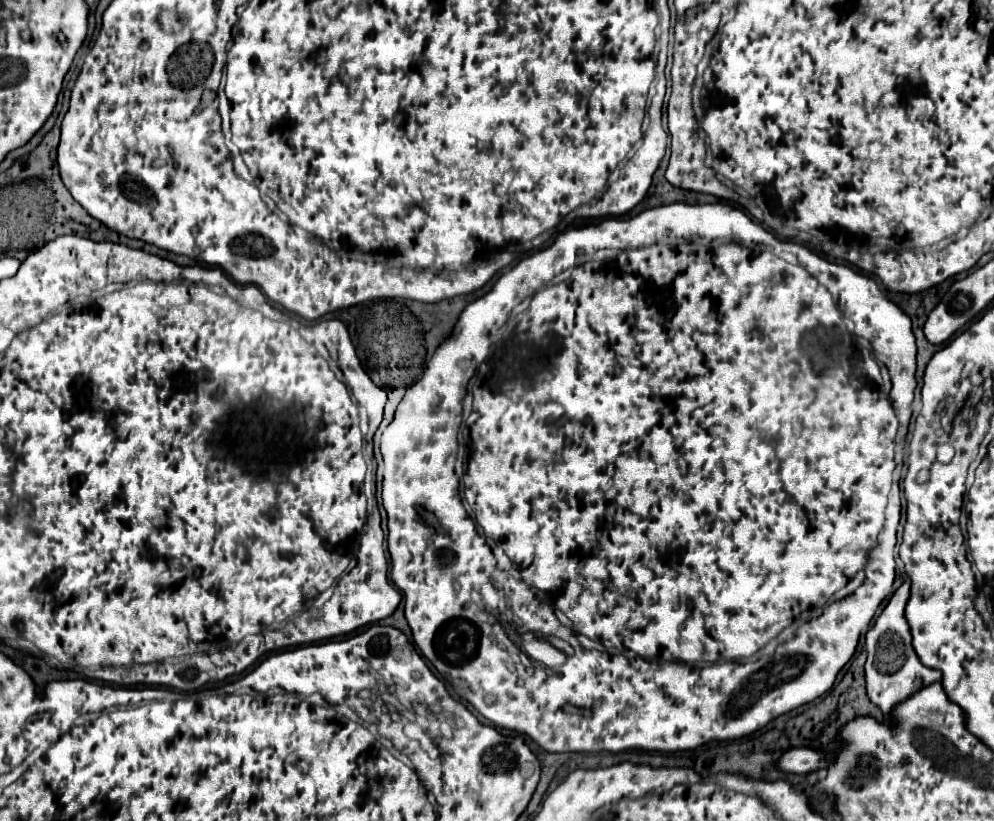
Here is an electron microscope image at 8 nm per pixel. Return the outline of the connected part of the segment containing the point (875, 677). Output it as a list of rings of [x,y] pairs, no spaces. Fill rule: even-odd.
[[[904,580],[902,586],[888,600],[882,614],[874,620],[874,624],[866,632],[866,650],[868,650],[868,660],[864,666],[866,690],[868,690],[870,700],[874,704],[878,704],[886,716],[904,698],[918,692],[922,686],[928,686],[942,678],[942,674],[938,670],[926,668],[912,648],[910,628],[908,628],[908,622],[904,620],[904,606],[906,606],[908,598],[910,598],[910,580]]]

